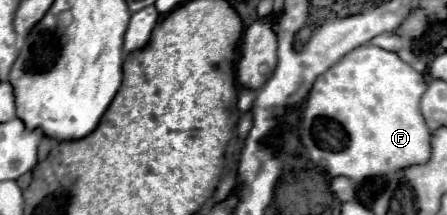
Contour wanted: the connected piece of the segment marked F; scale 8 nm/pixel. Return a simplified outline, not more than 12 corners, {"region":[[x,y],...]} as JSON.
{"region":[[364,44],[312,86],[300,142],[362,182],[430,158],[426,78]]}

